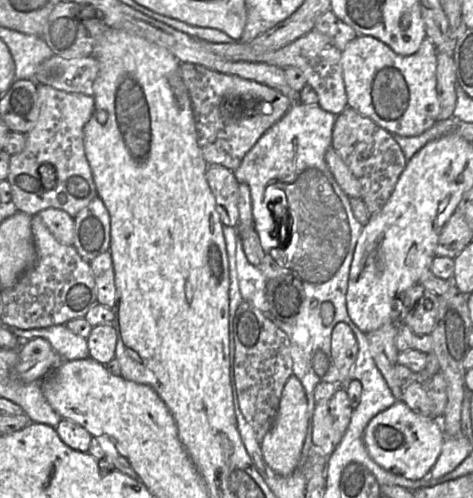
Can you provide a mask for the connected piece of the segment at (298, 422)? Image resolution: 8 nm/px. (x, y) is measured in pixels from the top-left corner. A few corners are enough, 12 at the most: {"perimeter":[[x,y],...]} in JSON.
{"perimeter":[[292,374],[274,424],[261,442],[280,476],[300,464],[308,429],[307,397]]}

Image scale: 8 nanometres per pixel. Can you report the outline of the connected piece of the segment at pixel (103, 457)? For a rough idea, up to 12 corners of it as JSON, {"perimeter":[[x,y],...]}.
{"perimeter":[[108,435],[92,436],[88,453],[134,479],[125,451]]}

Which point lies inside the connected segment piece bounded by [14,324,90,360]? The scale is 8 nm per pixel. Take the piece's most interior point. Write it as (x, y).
(70, 346)

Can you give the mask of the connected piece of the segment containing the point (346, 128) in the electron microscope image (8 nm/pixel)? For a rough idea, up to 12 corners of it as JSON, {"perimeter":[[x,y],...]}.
{"perimeter":[[348,106],[332,147],[370,214],[407,164],[390,132]]}

